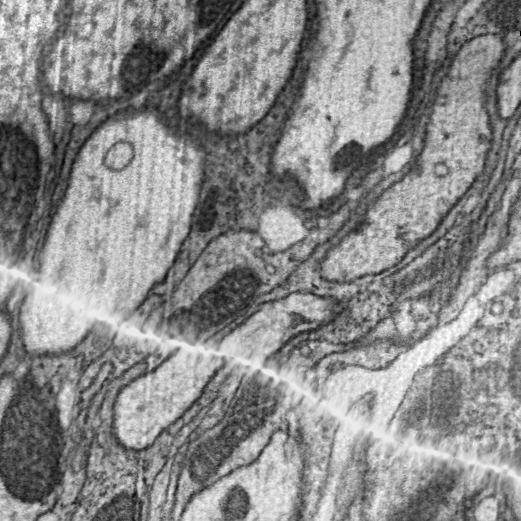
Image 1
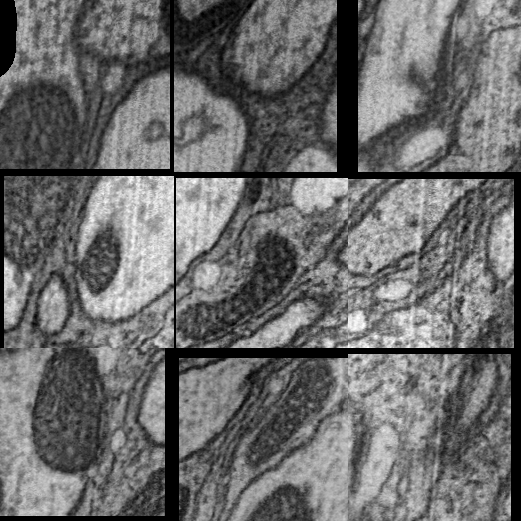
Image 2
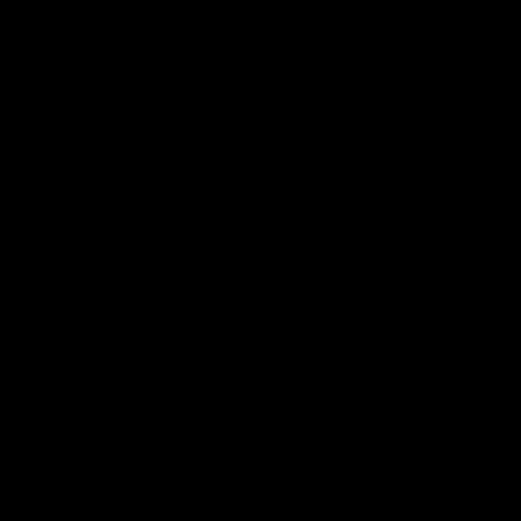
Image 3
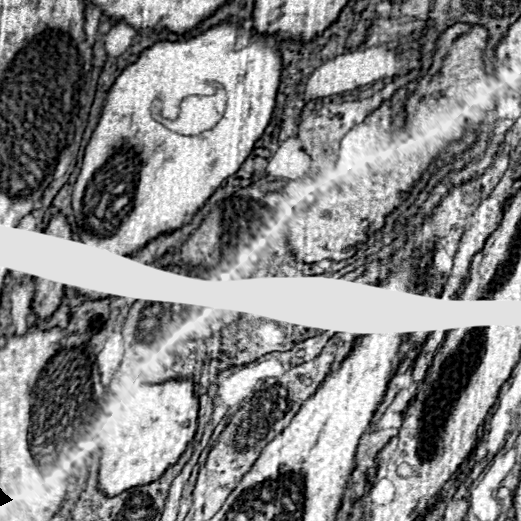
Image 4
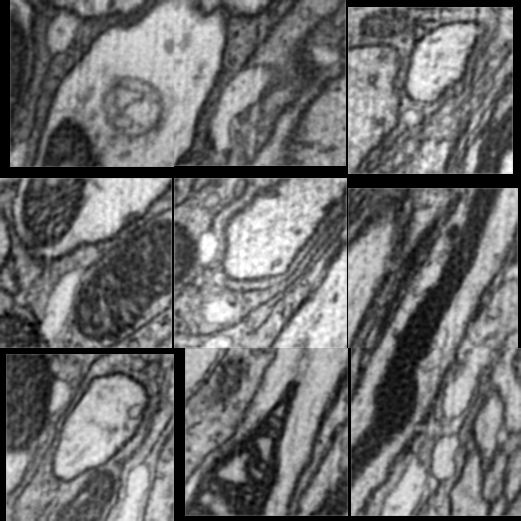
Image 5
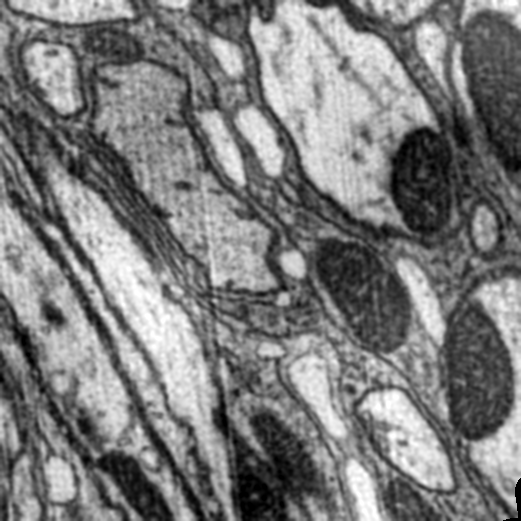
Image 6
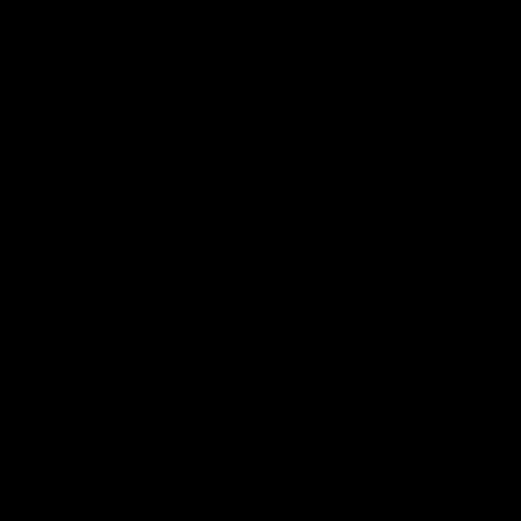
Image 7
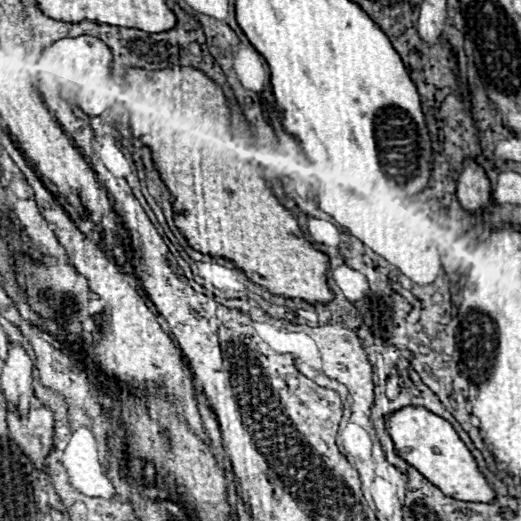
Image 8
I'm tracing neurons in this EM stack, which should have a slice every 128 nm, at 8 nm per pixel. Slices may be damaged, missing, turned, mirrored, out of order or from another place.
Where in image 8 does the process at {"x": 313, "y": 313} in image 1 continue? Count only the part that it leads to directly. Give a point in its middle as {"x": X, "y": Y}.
{"x": 427, "y": 442}

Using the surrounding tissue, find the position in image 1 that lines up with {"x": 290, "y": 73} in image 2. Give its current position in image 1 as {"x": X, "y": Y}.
{"x": 261, "y": 91}

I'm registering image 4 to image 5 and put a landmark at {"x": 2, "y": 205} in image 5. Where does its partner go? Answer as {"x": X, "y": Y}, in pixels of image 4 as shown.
{"x": 66, "y": 186}

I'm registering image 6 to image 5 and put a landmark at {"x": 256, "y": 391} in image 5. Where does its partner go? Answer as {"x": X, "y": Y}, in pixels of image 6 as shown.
{"x": 243, "y": 414}

